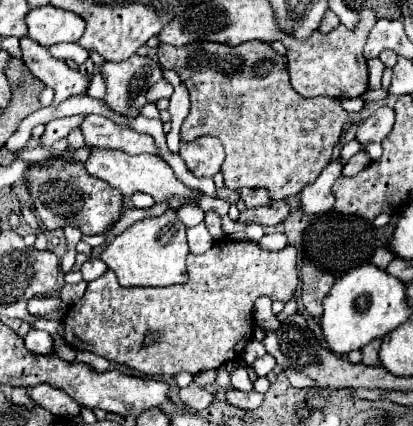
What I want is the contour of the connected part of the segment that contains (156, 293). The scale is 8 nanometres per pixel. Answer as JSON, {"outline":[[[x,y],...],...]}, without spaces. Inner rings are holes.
{"outline":[[[220,240],[208,252],[200,256],[188,254],[188,258],[190,280],[166,288],[122,288],[116,274],[106,270],[98,280],[88,284],[82,300],[70,306],[64,318],[66,342],[72,348],[104,356],[110,362],[130,366],[146,376],[174,376],[182,370],[196,376],[242,356],[254,332],[252,308],[256,298],[268,296],[270,300],[288,302],[298,286],[298,250],[294,246],[268,252],[252,242]]]}

